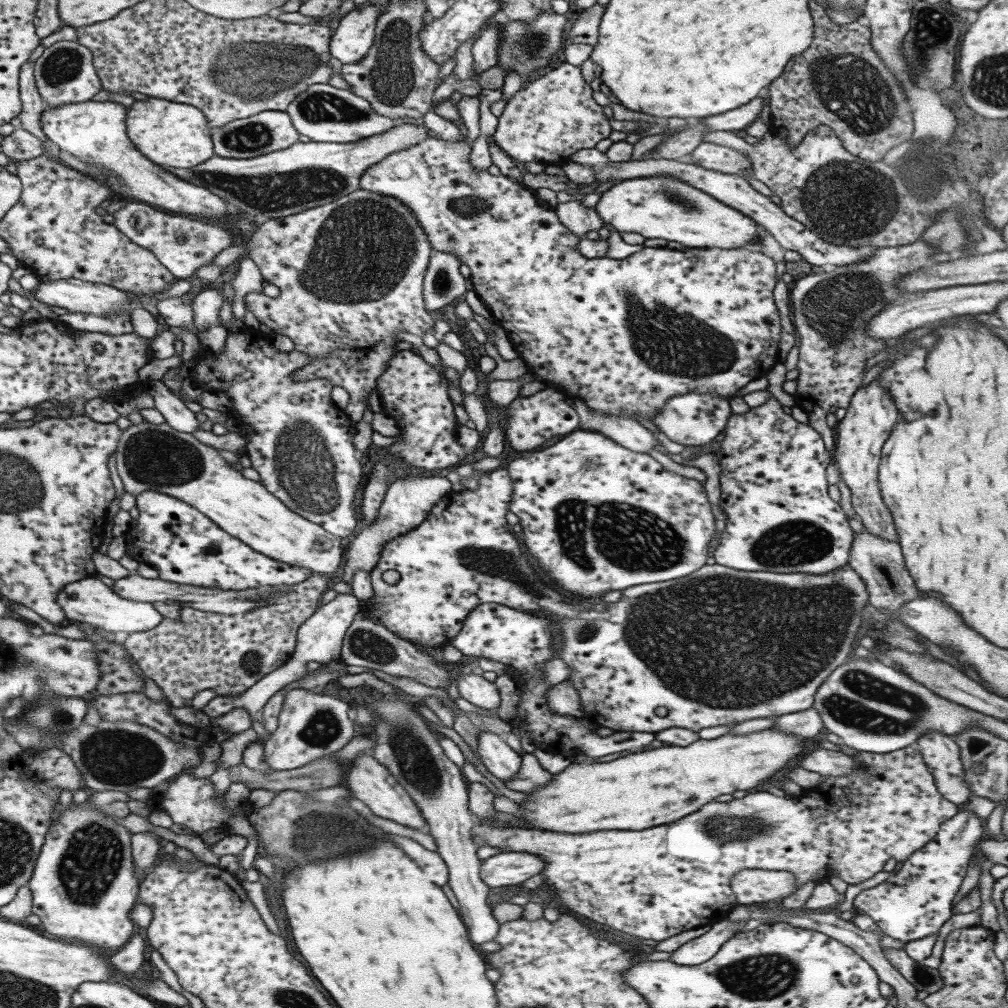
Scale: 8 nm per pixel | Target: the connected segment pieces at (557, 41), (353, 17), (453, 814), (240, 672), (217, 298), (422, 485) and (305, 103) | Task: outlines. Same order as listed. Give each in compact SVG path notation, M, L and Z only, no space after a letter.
M540 10L538 18L534 22L518 22L518 20L509 20L500 18L498 27L500 27L500 45L498 54L498 63L508 74L509 71L515 71L520 78L532 77L532 72L546 68L550 64L550 60L554 59L554 55L564 47L564 26L566 26L566 18L557 12L549 13Z
M365 2L342 17L329 42L331 58L338 59L342 65L360 63L360 60L368 55L370 48L373 46L378 16L380 16L380 6Z
M403 695L384 696L373 702L370 708L380 719L374 721L371 738L376 745L372 756L388 768L422 811L428 823L428 834L432 835L437 845L436 851L447 864L447 885L460 903L457 912L468 929L469 940L476 945L486 944L496 939L501 924L494 918L493 909L489 906L489 887L479 876L482 859L476 854L479 845L472 832L476 819L469 810L468 786L462 780L462 770L446 757L438 743L441 736L414 709L413 702Z
M312 573L312 576L308 576L304 582L300 582L295 585L290 585L290 588L286 592L274 592L272 596L260 600L260 608L252 608L250 612L244 612L244 614L237 614L236 616L229 617L226 614L216 614L216 612L202 612L202 610L196 610L196 608L190 608L190 606L181 607L180 620L172 620L168 617L163 617L160 624L148 630L148 632L140 633L130 633L128 638L124 642L124 647L126 651L130 653L133 660L140 666L140 670L144 673L144 677L152 678L154 682L161 688L167 702L176 708L182 708L182 706L191 706L192 699L201 690L214 690L218 696L224 696L227 694L242 694L245 690L248 690L252 685L256 684L258 680L264 678L266 674L270 675L270 672L277 670L283 664L286 664L293 652L296 650L297 645L297 632L302 623L308 620L316 609L320 606L322 600L322 594L328 590L328 586L332 585L330 581L327 580L326 576L322 574Z
M202 286L191 304L194 312L194 328L198 330L194 331L194 334L197 335L200 330L218 324L218 313L224 305L224 296L220 294L220 290Z
M406 473L388 486L382 505L378 509L378 517L376 522L364 528L364 532L360 532L352 546L346 552L346 566L342 574L342 582L351 584L353 574L356 570L364 570L370 572L376 563L379 561L379 554L384 548L384 544L398 536L403 536L405 533L411 532L413 529L419 528L426 520L430 510L434 504L442 500L442 496L446 496L452 491L452 483L441 476L412 476Z
M330 84L308 86L304 92L294 97L286 112L291 117L294 128L302 136L308 136L314 142L340 142L340 144L356 142L360 138L382 134L400 123L400 121L374 112L372 105L360 95Z

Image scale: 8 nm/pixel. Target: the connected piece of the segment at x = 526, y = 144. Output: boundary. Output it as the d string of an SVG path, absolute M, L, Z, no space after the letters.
M564 63L514 94L499 117L493 140L500 150L521 164L534 160L544 164L562 165L571 158L573 152L595 147L612 132L609 120L602 112L603 107L594 101L592 93L592 88L584 80L580 67Z

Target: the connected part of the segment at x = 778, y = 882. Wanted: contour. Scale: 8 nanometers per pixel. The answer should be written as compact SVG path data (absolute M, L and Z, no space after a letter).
M744 869L731 877L731 890L737 896L737 903L745 906L754 906L755 903L779 901L794 894L795 878L785 871L766 871L762 869Z

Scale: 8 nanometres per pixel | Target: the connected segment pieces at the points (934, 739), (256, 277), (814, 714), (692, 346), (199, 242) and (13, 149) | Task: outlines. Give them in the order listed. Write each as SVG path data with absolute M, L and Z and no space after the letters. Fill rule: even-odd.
M928 732L916 740L916 748L923 756L936 780L938 792L954 804L964 804L973 796L970 785L964 781L960 747L953 737L942 732Z
M247 254L241 257L239 262L239 272L230 281L235 291L234 302L231 307L234 317L243 320L246 313L244 297L252 291L262 293L264 278L257 264Z
M810 707L800 712L794 712L794 714L779 716L776 724L771 728L772 730L776 728L776 730L780 730L784 734L792 734L792 736L796 736L800 740L806 740L820 734L823 727L824 722L822 722L820 712L816 708Z
M426 138L414 147L394 152L379 163L368 167L360 177L360 189L383 196L392 196L410 207L412 214L420 221L420 226L426 231L428 241L434 251L450 251L460 257L462 264L470 268L470 278L473 288L489 306L490 314L495 322L504 328L516 350L518 357L523 360L534 380L553 384L552 388L566 391L568 394L580 398L593 412L606 415L631 418L631 415L644 416L653 421L655 414L664 407L674 396L688 393L712 394L712 396L726 397L736 395L740 388L751 380L766 377L772 367L780 362L780 334L782 322L780 312L774 303L772 291L776 285L776 262L762 252L752 252L744 247L734 249L721 248L686 248L685 250L668 249L667 247L642 246L638 252L630 254L628 258L588 258L578 252L577 244L580 238L572 234L558 218L555 210L540 198L532 188L520 186L506 176L491 175L488 170L476 172L469 162L471 144L465 141L449 141Z
M136 200L113 212L109 220L132 242L152 251L160 263L175 276L176 280L186 280L196 276L198 268L214 264L216 255L224 248L232 246L234 240L237 240L236 232L232 228L228 228L226 224L166 213Z
M21 128L4 137L2 152L13 161L26 161L44 154L44 144L34 134Z

